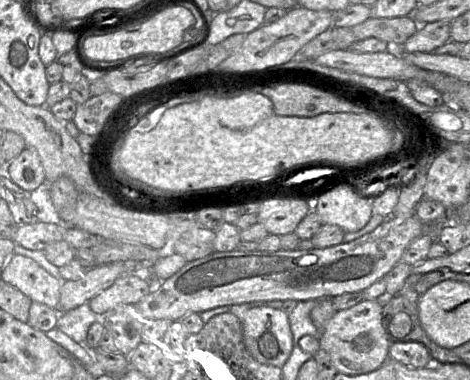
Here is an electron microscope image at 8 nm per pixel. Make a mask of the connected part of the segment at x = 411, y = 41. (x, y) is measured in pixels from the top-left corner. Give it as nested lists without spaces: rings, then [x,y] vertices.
[[[439,20],[419,25],[418,30],[402,45],[403,53],[432,52],[450,41],[451,21]]]

